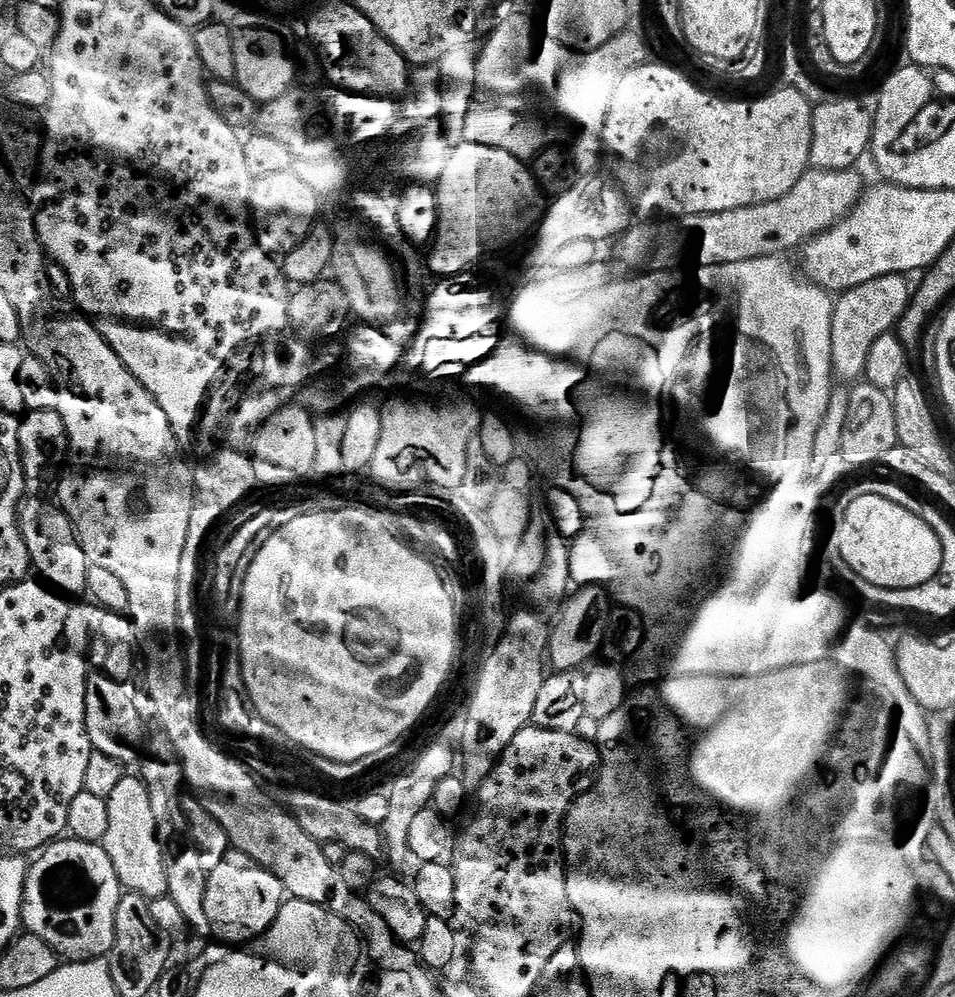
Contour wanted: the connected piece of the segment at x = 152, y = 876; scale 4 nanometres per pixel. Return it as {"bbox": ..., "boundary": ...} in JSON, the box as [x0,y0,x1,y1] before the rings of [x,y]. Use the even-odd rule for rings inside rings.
{"bbox":[103,774,162,897],"boundary":[[[125,774],[106,797],[108,828],[103,845],[108,849],[121,887],[135,895],[159,897],[162,892],[161,861],[147,790],[139,775]]]}

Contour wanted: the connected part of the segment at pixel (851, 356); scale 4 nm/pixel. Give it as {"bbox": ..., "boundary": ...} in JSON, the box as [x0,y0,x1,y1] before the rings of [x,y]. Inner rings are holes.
{"bbox":[832,274,913,381],"boundary":[[[904,274],[883,276],[839,293],[832,310],[832,370],[839,379],[841,376],[844,380],[859,381],[863,377],[870,346],[874,346],[882,334],[893,331],[908,308],[913,294],[908,280]]]}

